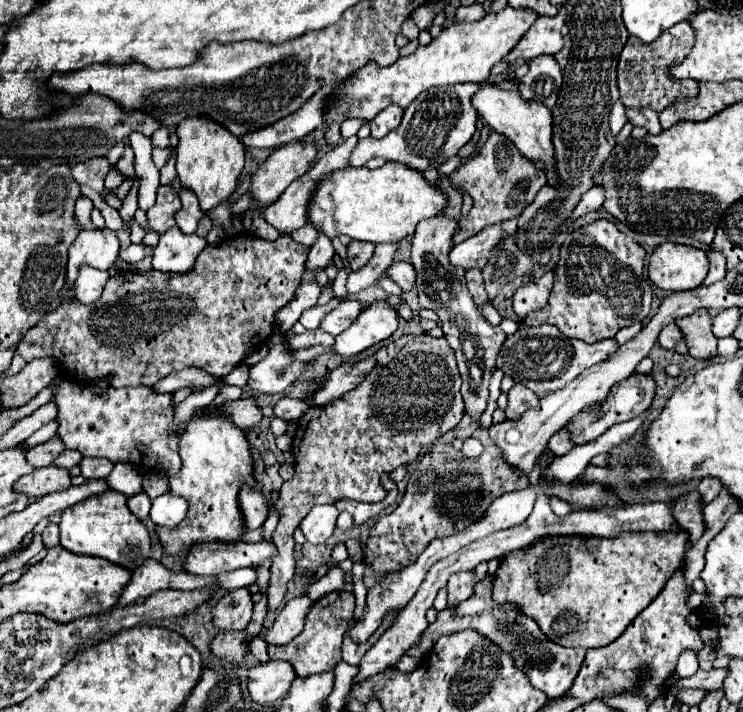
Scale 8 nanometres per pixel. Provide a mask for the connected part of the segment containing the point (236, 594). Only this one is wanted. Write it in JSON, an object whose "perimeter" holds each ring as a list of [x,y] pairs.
{"perimeter":[[[246,588],[228,592],[214,608],[212,622],[224,630],[244,630],[252,616],[252,596]]]}

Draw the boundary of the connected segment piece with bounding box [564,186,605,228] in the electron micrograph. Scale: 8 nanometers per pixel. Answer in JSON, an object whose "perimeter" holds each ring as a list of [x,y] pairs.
{"perimeter":[[[593,186],[588,192],[586,192],[582,197],[572,214],[568,216],[568,220],[566,220],[566,228],[574,222],[574,220],[578,220],[585,216],[587,213],[592,211],[596,211],[600,209],[605,200],[605,192],[600,186]]]}

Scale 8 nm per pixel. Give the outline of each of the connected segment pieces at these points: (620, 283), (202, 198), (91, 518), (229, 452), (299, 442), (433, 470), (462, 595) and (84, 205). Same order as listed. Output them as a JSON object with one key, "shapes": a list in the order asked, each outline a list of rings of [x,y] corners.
{"shapes":[[[[596,220],[582,226],[574,234],[568,234],[560,248],[548,304],[524,316],[522,322],[528,326],[554,324],[564,336],[584,342],[614,338],[620,328],[626,328],[636,320],[642,322],[650,312],[652,288],[642,278],[644,256],[644,248],[608,220]]],[[[188,118],[186,122],[178,124],[178,136],[180,142],[176,146],[176,172],[182,188],[196,194],[202,212],[226,202],[234,194],[244,168],[242,142],[226,128],[220,128],[220,124],[204,118]]],[[[116,490],[104,492],[104,496],[92,496],[62,512],[60,520],[60,544],[72,554],[86,554],[110,560],[122,568],[136,570],[150,558],[150,532],[126,506],[126,496]]],[[[206,406],[200,408],[198,412],[194,412],[194,416],[190,418],[190,422],[186,424],[182,436],[180,436],[180,458],[182,458],[182,468],[176,476],[170,478],[170,492],[176,496],[184,496],[186,500],[190,500],[190,508],[188,508],[188,516],[184,518],[184,524],[180,524],[180,528],[160,528],[156,526],[156,536],[160,540],[160,544],[164,546],[164,552],[168,552],[174,558],[184,556],[192,544],[200,544],[200,542],[234,542],[242,538],[244,532],[244,520],[240,520],[240,508],[236,506],[236,492],[240,490],[240,480],[244,480],[244,476],[252,476],[252,452],[250,452],[250,444],[244,438],[244,432],[232,424],[232,420],[228,420],[228,416],[222,416],[222,412],[214,406]]],[[[402,336],[376,352],[378,366],[366,376],[366,380],[344,394],[340,400],[328,406],[310,408],[300,420],[294,434],[292,454],[296,460],[296,474],[280,488],[280,498],[276,508],[280,510],[280,522],[272,534],[278,556],[272,558],[272,578],[268,586],[268,610],[280,606],[286,596],[286,584],[294,576],[294,530],[306,512],[316,504],[334,504],[342,498],[352,498],[358,502],[380,502],[386,492],[380,486],[380,476],[384,472],[396,470],[400,464],[410,464],[420,454],[420,448],[432,444],[442,434],[452,430],[464,416],[464,402],[460,394],[460,374],[456,358],[446,338],[432,336]]],[[[430,446],[408,478],[406,494],[392,514],[382,514],[370,528],[364,564],[378,574],[398,572],[416,562],[420,552],[434,540],[462,532],[484,516],[488,506],[504,492],[528,488],[528,476],[510,466],[500,448],[488,448],[474,460],[452,460],[448,450]]],[[[478,564],[474,572],[456,572],[446,588],[448,588],[448,608],[456,608],[460,602],[468,600],[474,594],[474,586],[486,576],[486,564]]],[[[80,196],[78,202],[76,202],[76,222],[82,226],[82,228],[94,228],[92,222],[90,222],[90,212],[92,212],[92,200],[86,198],[86,196]]]]}

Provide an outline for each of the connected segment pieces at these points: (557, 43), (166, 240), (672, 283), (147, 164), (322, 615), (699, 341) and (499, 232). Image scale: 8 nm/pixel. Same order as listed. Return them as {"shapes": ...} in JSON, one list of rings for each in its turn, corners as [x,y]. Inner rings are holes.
{"shapes":[[[[564,6],[560,8],[560,12],[554,18],[538,16],[536,22],[528,28],[528,32],[520,38],[516,48],[512,48],[512,52],[508,52],[508,56],[504,60],[508,64],[512,64],[514,60],[530,62],[532,58],[536,58],[540,54],[560,52],[562,44],[564,44],[564,36],[562,36],[564,24],[566,24]]],[[[176,226],[160,236],[158,246],[154,248],[154,270],[170,274],[186,274],[194,268],[196,256],[208,242],[196,234],[184,236]]],[[[660,244],[648,262],[648,278],[654,286],[668,292],[694,290],[708,272],[708,256],[704,250],[684,244]]],[[[134,132],[130,136],[130,146],[134,150],[134,172],[136,178],[140,180],[138,206],[146,210],[148,206],[152,206],[152,200],[156,200],[156,190],[160,186],[160,172],[152,162],[150,140],[146,136]]],[[[330,592],[324,598],[316,600],[310,614],[306,616],[306,624],[302,634],[298,634],[286,646],[268,646],[268,656],[272,660],[286,660],[294,666],[298,676],[312,676],[320,672],[334,670],[334,666],[342,660],[342,638],[348,628],[348,620],[354,614],[354,596],[348,592]]],[[[708,310],[694,312],[692,316],[678,318],[676,326],[684,334],[688,352],[692,358],[714,358],[716,356],[716,336],[712,336],[710,326],[712,320],[708,316]]],[[[518,218],[496,222],[470,236],[468,240],[456,244],[450,250],[450,260],[456,266],[464,268],[484,268],[492,250],[502,244],[506,238],[514,238],[518,232]]]]}

